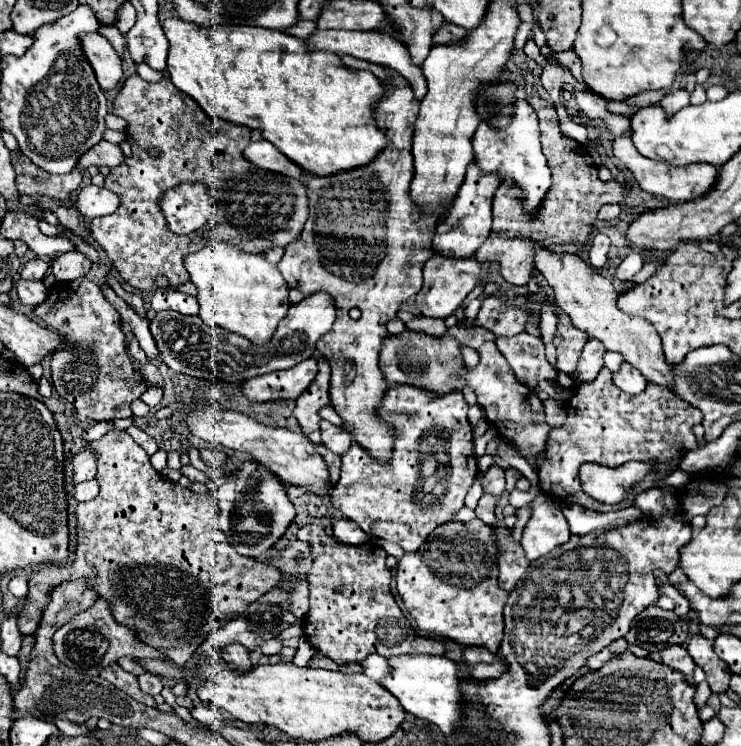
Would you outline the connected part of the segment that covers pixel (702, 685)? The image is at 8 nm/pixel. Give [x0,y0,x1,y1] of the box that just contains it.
[695,682,711,708]

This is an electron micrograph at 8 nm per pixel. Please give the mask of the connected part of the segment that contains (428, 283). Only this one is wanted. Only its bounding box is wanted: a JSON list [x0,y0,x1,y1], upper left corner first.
[415,254,481,318]

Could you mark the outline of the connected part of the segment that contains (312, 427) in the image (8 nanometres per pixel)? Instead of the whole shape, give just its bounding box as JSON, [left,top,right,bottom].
[293,356,331,444]

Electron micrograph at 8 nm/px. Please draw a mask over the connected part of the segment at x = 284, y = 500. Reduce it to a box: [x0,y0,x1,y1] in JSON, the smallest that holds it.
[217,462,295,558]

